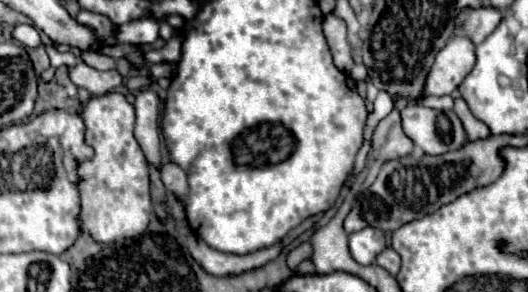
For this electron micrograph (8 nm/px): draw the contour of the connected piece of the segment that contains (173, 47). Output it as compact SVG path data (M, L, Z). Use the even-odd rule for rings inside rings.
M174 34L162 48L144 52L144 62L152 62L152 64L158 64L158 62L176 64L180 60L180 50L182 50L182 38L178 34Z

